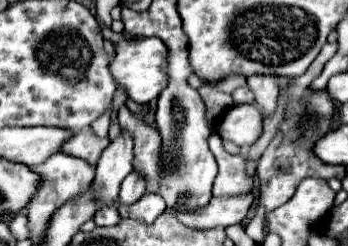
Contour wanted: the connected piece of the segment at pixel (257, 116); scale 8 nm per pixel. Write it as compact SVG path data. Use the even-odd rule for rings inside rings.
M250 104L236 106L220 118L218 134L238 146L250 146L262 134L262 114Z

